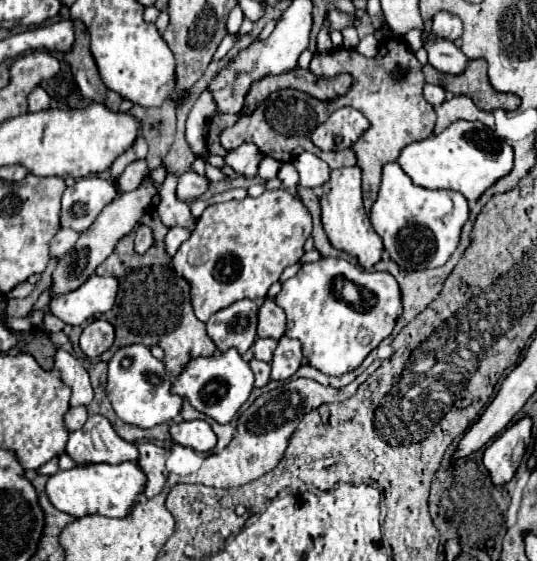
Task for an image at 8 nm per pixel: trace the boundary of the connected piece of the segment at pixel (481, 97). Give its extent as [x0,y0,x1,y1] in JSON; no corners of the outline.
[423,59,521,111]

